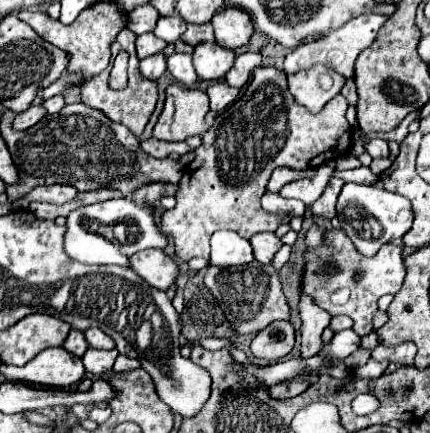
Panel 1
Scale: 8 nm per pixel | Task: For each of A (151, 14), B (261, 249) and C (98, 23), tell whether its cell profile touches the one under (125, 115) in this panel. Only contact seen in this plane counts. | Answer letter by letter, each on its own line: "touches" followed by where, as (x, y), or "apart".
A: touches (131, 31)
B: apart
C: touches (110, 55)

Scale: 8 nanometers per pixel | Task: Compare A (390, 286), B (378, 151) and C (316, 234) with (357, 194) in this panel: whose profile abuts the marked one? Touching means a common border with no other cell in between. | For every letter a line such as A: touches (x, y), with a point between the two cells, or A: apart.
A: touches (356, 248)
B: apart
C: apart

